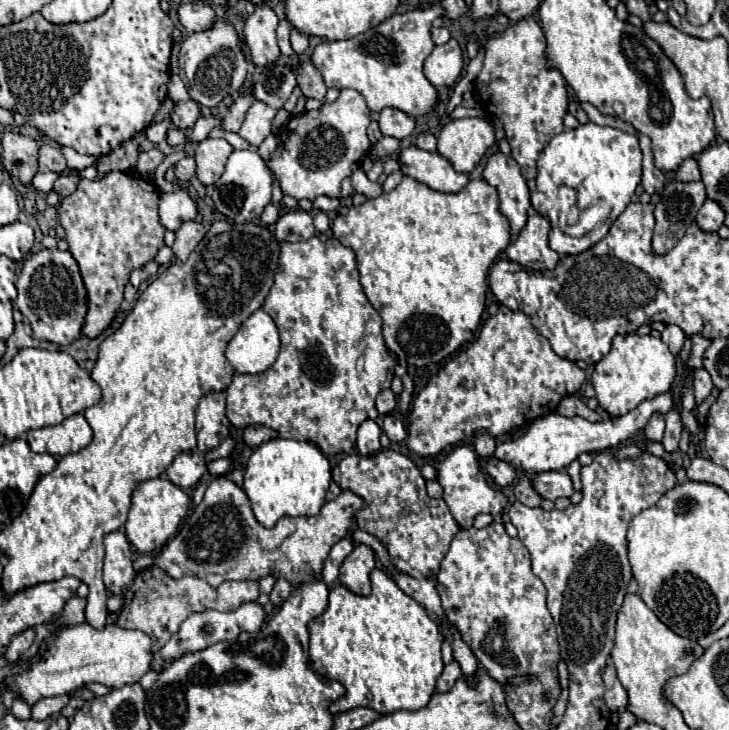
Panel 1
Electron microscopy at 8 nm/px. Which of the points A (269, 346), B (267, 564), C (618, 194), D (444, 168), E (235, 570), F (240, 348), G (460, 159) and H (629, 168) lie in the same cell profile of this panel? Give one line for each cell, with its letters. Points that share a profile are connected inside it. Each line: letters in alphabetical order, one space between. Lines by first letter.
A F
B E
C H
D
G

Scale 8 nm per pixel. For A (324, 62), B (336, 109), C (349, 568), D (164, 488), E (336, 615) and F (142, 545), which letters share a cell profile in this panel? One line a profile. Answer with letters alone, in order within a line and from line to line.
A
B
C
D F
E

